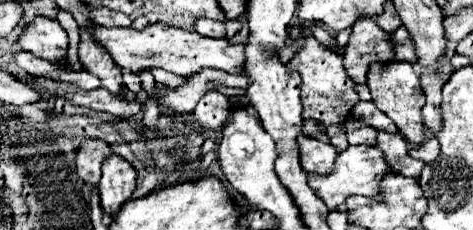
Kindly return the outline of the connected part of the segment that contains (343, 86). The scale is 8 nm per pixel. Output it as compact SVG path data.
M290 26L290 38L292 40L304 40L302 48L294 54L294 58L288 62L290 70L298 70L302 82L300 82L300 100L302 100L302 116L314 118L320 124L342 124L346 116L350 114L352 106L360 100L354 82L344 70L342 56L322 46L314 36L304 34L304 26Z

